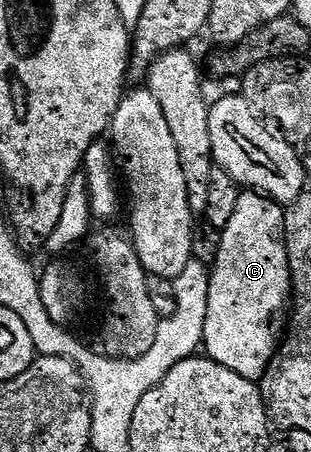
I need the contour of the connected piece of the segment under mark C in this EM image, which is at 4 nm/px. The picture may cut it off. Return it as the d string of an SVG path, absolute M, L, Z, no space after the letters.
M241 192L231 209L231 220L221 231L219 256L209 272L203 350L223 368L260 383L270 360L278 353L283 322L281 326L277 317L284 306L286 309L290 305L293 289L285 247L285 210L282 203L256 192Z

